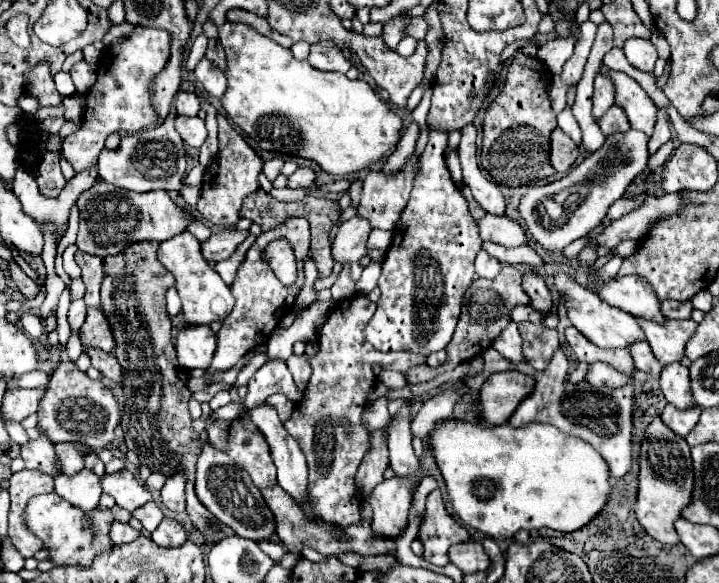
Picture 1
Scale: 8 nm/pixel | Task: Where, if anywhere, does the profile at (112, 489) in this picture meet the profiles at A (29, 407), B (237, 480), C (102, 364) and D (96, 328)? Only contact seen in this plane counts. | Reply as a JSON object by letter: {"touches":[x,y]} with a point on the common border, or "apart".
{"A":"apart","B":"apart","C":"apart","D":"apart"}

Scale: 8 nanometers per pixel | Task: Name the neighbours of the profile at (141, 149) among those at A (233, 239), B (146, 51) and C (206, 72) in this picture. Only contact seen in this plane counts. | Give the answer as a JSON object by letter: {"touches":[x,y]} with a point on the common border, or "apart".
{"A":"apart","B":{"touches":[142,129]},"C":"apart"}

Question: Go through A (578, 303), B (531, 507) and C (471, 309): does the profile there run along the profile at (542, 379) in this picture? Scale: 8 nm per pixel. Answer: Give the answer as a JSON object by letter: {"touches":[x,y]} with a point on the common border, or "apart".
{"A":"apart","B":{"touches":[570,435]},"C":{"touches":[499,333]}}

